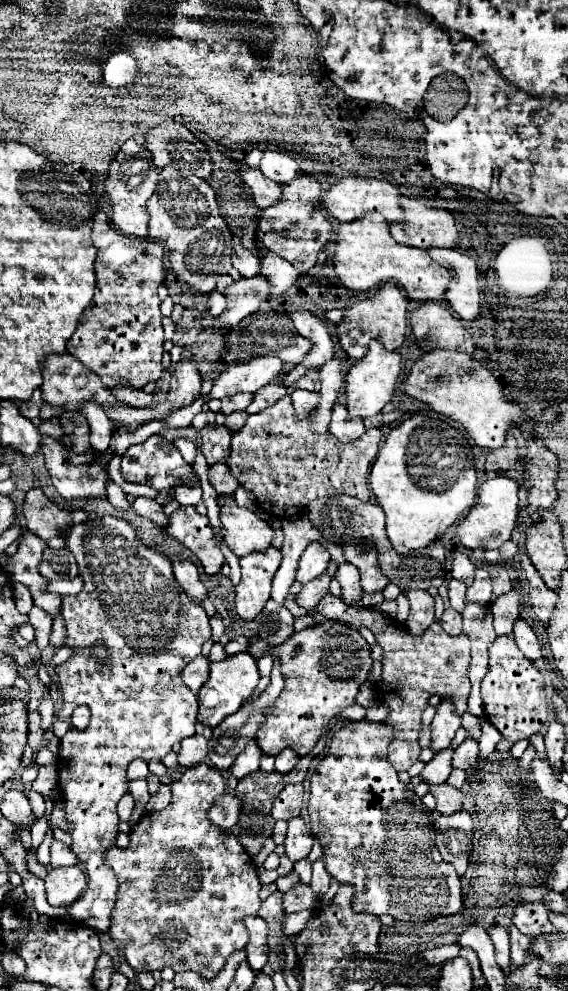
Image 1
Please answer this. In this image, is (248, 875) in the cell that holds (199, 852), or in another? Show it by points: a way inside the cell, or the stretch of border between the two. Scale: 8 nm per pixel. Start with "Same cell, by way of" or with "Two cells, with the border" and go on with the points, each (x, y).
Same cell, by way of (237, 864)

